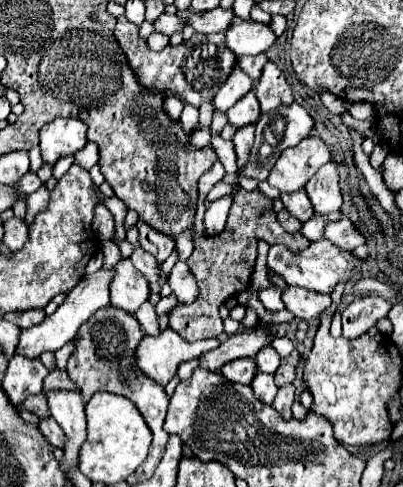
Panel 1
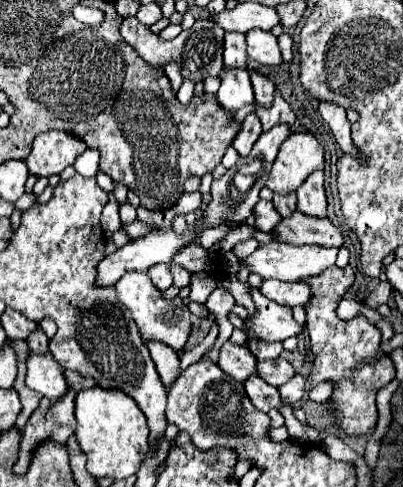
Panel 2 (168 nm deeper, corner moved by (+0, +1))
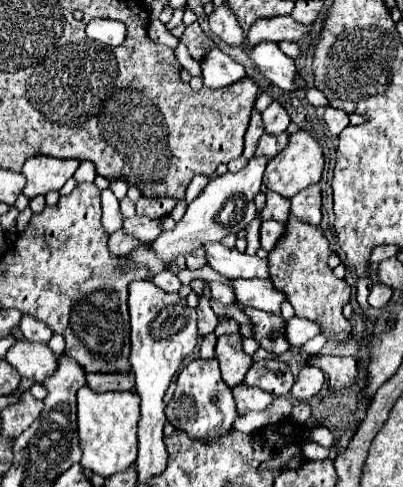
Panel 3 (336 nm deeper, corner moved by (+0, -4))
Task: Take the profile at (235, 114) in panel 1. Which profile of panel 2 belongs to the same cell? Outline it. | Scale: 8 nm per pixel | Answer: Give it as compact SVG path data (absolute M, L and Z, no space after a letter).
M221 71L221 87L217 93L219 103L235 113L247 105L255 103L255 93L251 87L251 79L249 79L249 71Z

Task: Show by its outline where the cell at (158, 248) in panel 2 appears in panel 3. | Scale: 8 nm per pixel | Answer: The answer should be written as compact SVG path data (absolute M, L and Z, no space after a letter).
M251 158L249 164L235 172L235 174L223 174L215 180L211 180L207 184L207 188L199 194L199 198L195 198L183 220L177 222L175 230L171 232L163 232L153 244L151 248L137 248L135 252L129 254L129 262L143 262L149 266L151 276L159 274L161 270L165 270L165 260L175 262L175 256L179 254L189 254L191 250L201 248L203 242L215 242L225 238L227 234L237 234L239 230L243 230L257 214L257 208L253 204L253 196L261 190L261 180L263 180L263 172L267 166L267 158Z

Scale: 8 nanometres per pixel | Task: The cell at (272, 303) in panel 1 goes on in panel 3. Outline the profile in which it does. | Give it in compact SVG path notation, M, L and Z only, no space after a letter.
M291 318L287 322L287 340L291 342L291 346L303 346L307 340L315 338L317 334L321 334L319 324L311 322L311 320Z

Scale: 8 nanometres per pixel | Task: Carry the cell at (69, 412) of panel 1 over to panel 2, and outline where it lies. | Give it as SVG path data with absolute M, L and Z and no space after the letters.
M31 353L29 355L25 385L51 401L61 401L69 391L63 371L61 371L59 363L55 363L51 353L47 353L47 355Z

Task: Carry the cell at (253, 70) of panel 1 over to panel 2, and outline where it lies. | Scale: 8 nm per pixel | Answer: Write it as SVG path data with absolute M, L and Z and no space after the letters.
M251 71L251 81L253 81L253 89L255 89L255 101L259 105L267 105L271 103L271 97L273 97L273 91L275 91L275 85L269 77L265 77L263 73L259 71Z

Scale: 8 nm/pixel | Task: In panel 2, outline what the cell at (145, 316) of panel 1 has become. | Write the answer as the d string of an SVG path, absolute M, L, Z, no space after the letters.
M155 339L147 341L147 347L149 347L151 357L157 365L157 373L161 377L161 381L165 383L165 387L169 387L175 381L175 375L177 375L177 369L179 369L179 355L173 353L167 345L163 345Z

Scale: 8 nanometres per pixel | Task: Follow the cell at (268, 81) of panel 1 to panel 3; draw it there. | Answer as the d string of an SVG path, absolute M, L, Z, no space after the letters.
M287 132L277 134L277 136L263 134L263 138L259 140L255 156L265 156L267 160L271 160L271 158L275 158L287 146L287 142L289 142L289 134Z

